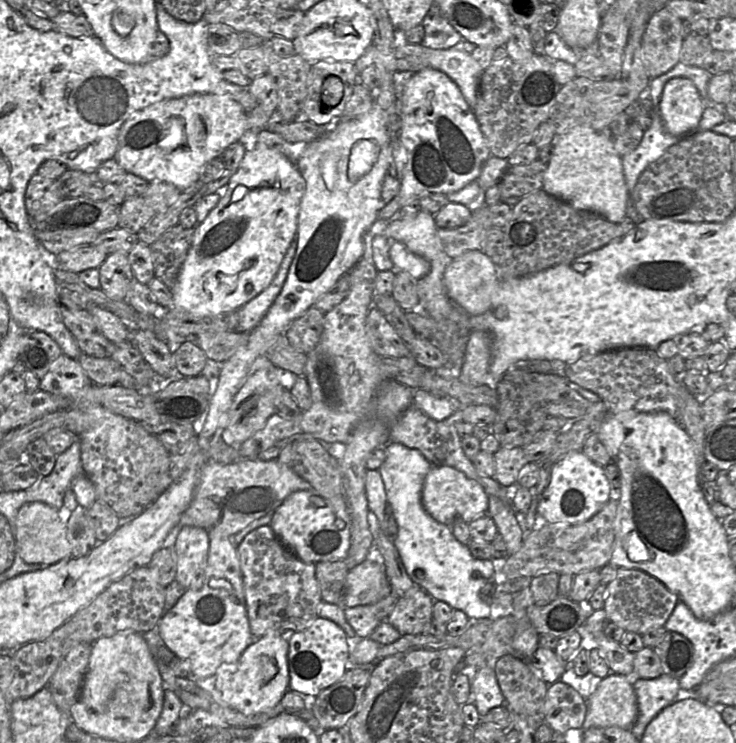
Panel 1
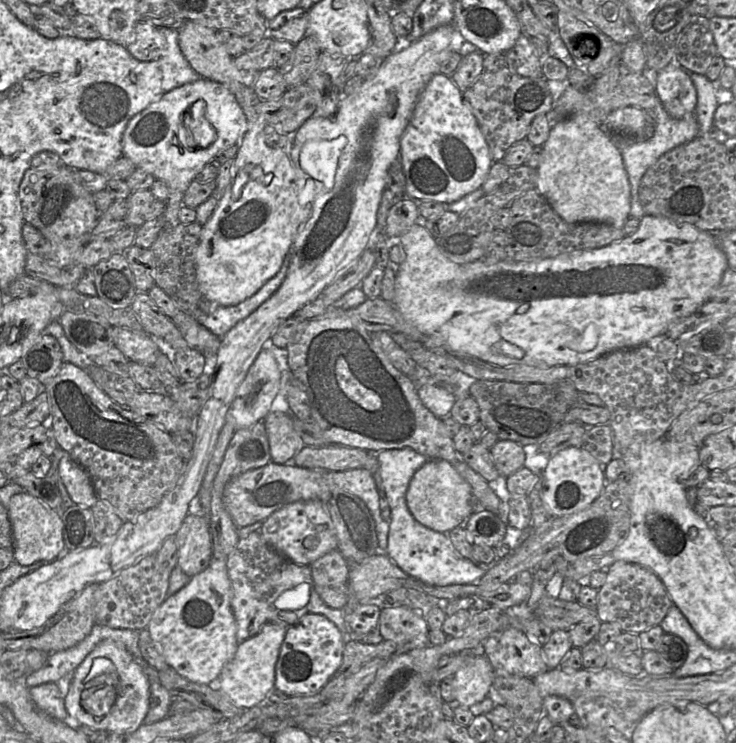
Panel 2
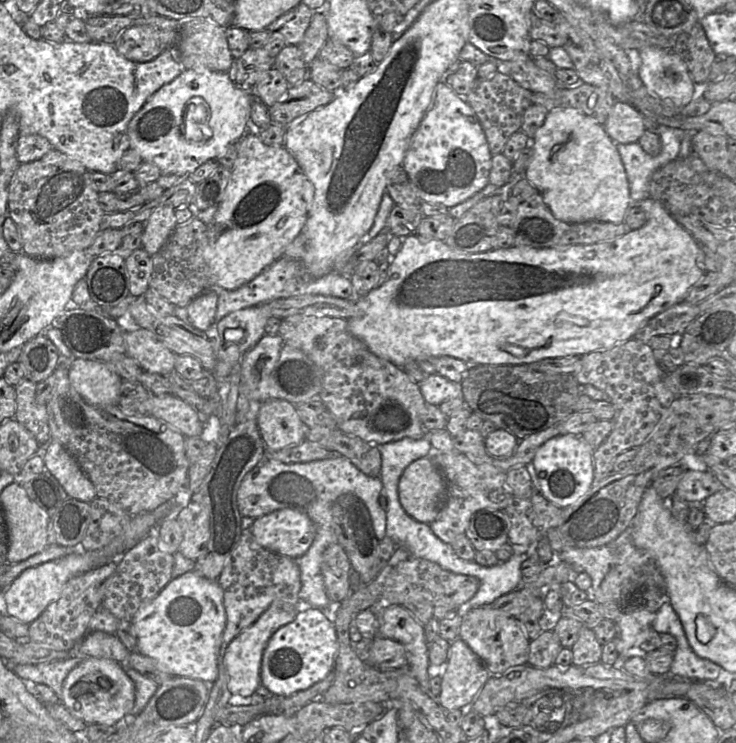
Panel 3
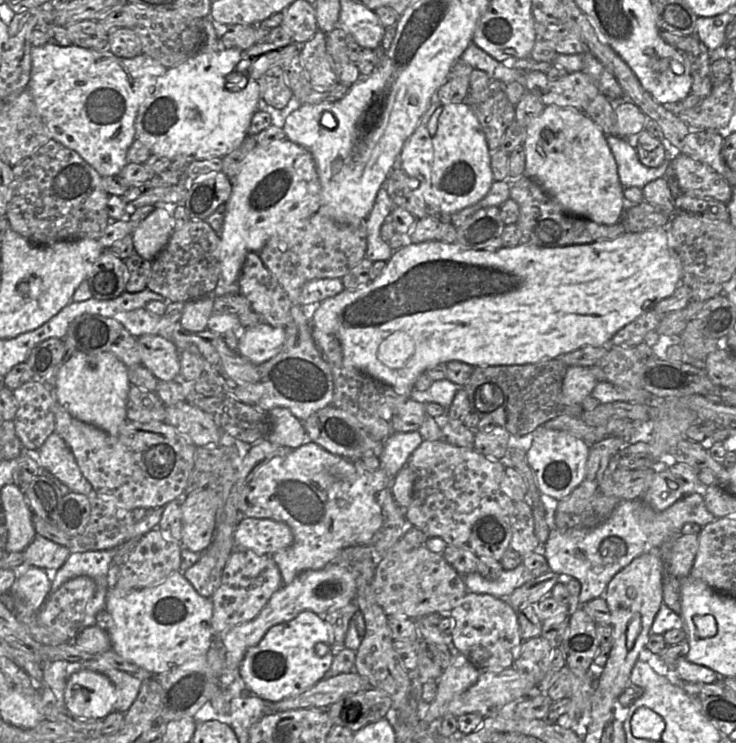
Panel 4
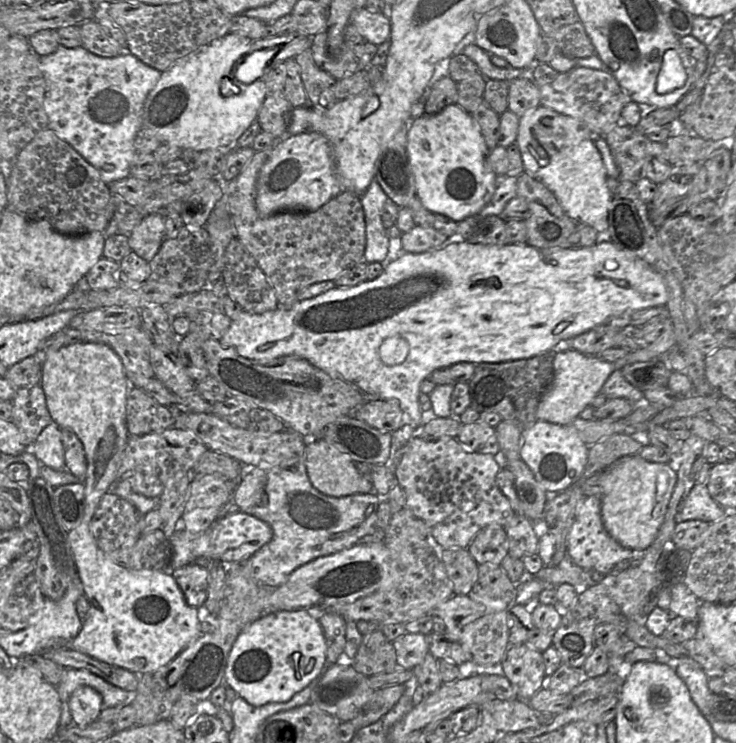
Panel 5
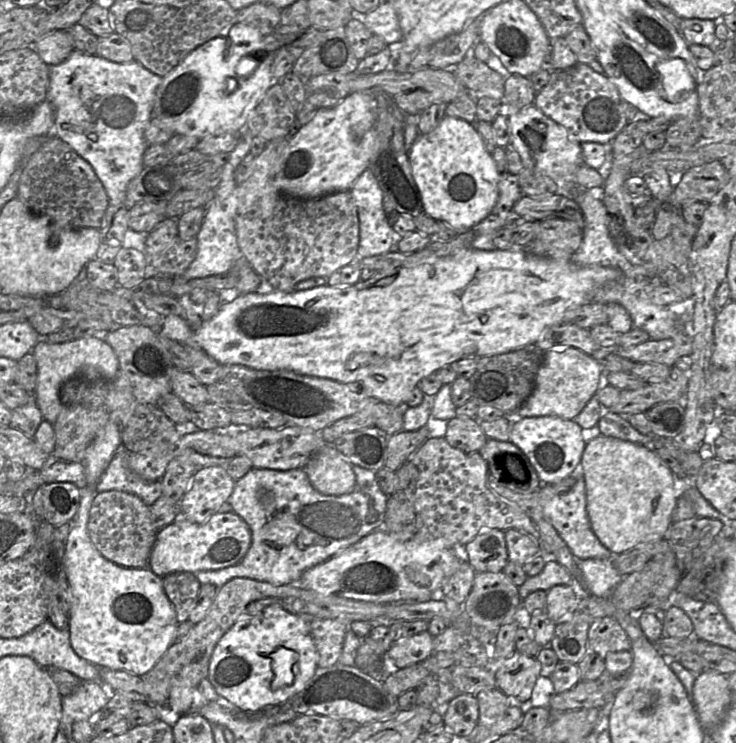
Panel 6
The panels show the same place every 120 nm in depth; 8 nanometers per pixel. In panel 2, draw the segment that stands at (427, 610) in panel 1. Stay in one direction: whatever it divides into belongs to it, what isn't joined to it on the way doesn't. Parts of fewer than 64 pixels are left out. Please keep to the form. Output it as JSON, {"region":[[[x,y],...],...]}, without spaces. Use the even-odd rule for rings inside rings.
{"region":[[[408,607],[383,608],[378,630],[385,641],[396,644],[400,652],[429,645],[429,627],[426,618]]]}

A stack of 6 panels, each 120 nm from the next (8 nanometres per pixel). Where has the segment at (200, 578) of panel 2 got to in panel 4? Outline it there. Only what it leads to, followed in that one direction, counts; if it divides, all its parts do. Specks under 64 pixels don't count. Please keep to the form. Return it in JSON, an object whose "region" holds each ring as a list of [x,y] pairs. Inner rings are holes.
{"region":[[[179,570],[153,587],[128,593],[109,588],[105,610],[112,617],[112,625],[106,630],[112,650],[151,673],[167,672],[203,657],[212,645],[212,600],[199,595]]]}

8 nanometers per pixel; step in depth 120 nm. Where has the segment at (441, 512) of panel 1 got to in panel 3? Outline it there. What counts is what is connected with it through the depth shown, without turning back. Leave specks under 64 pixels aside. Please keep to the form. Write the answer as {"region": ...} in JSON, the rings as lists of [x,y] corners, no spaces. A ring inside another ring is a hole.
{"region":[[[430,457],[409,464],[398,484],[399,501],[405,512],[426,524],[437,517],[445,492],[444,476]]]}

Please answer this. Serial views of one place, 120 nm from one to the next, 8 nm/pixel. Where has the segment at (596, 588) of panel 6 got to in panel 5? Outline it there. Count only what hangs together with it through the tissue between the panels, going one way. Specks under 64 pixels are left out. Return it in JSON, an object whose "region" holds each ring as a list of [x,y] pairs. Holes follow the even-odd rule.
{"region":[[[565,556],[556,566],[544,566],[534,576],[555,587],[563,583],[571,584],[577,589],[578,595],[589,587],[588,572],[574,564],[570,556]]]}

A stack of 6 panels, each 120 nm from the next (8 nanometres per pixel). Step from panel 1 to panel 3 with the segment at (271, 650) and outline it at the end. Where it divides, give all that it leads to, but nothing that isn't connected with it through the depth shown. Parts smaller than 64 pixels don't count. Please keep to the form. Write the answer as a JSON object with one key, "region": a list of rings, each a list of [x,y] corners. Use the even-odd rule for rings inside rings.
{"region":[[[283,600],[275,601],[251,626],[241,630],[231,640],[228,647],[225,647],[227,684],[233,695],[239,694],[242,697],[248,697],[253,695],[260,687],[261,660],[269,639],[279,628],[292,622],[301,607],[301,601],[296,606]]]}

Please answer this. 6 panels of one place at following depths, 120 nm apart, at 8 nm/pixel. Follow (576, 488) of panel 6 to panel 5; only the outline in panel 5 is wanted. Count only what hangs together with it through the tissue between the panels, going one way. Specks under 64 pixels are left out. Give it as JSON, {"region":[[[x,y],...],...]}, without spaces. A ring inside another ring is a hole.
{"region":[[[585,496],[581,499],[581,506],[575,514],[573,524],[567,537],[567,549],[574,564],[588,572],[589,586],[599,583],[610,574],[614,566],[624,560],[637,560],[639,550],[631,550],[621,546],[613,539],[604,527],[601,516],[601,497]]]}

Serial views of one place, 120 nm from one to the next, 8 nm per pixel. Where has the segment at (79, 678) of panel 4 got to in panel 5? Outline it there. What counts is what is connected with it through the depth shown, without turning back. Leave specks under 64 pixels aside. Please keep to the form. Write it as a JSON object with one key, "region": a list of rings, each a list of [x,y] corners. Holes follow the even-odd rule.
{"region":[[[80,686],[69,699],[73,724],[85,727],[95,722],[102,710],[100,693],[90,686]]]}

